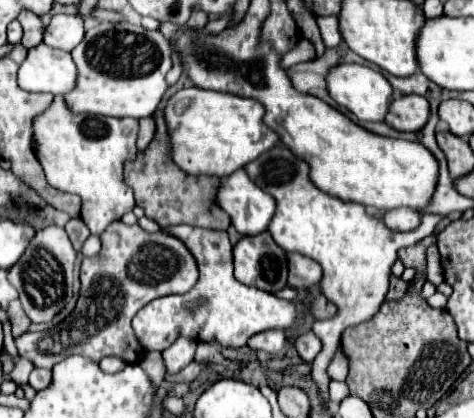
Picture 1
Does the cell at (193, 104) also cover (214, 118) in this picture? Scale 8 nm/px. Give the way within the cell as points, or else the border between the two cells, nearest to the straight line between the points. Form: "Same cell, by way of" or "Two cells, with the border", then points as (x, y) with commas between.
Same cell, by way of (204, 112)

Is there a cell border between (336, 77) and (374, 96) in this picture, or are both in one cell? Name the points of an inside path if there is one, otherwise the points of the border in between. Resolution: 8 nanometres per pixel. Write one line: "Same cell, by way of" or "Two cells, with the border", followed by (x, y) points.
Same cell, by way of (351, 86)

